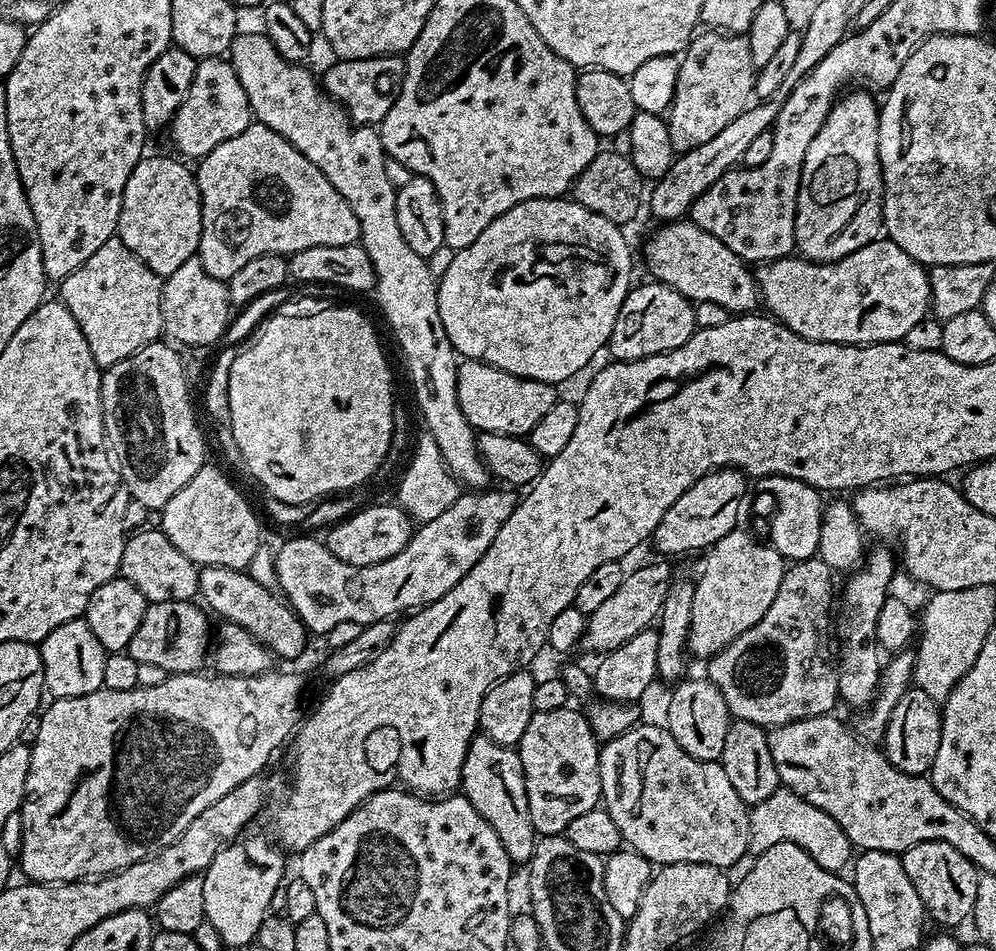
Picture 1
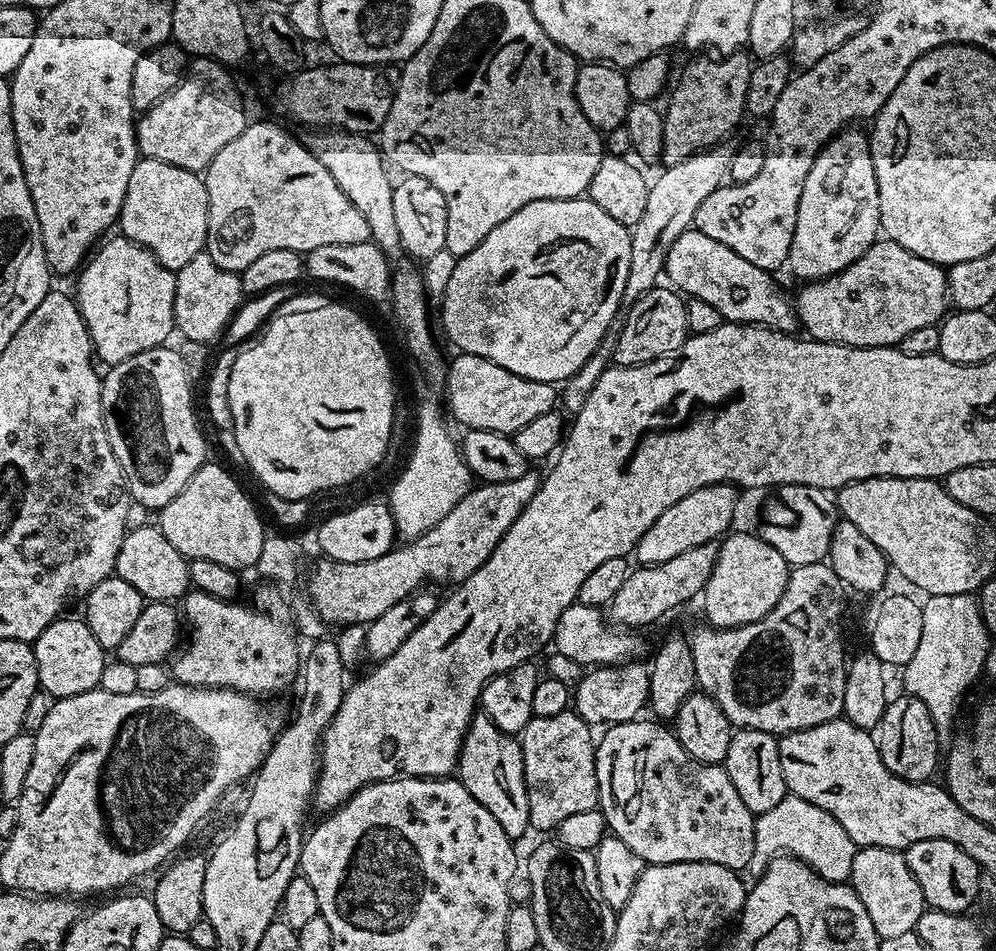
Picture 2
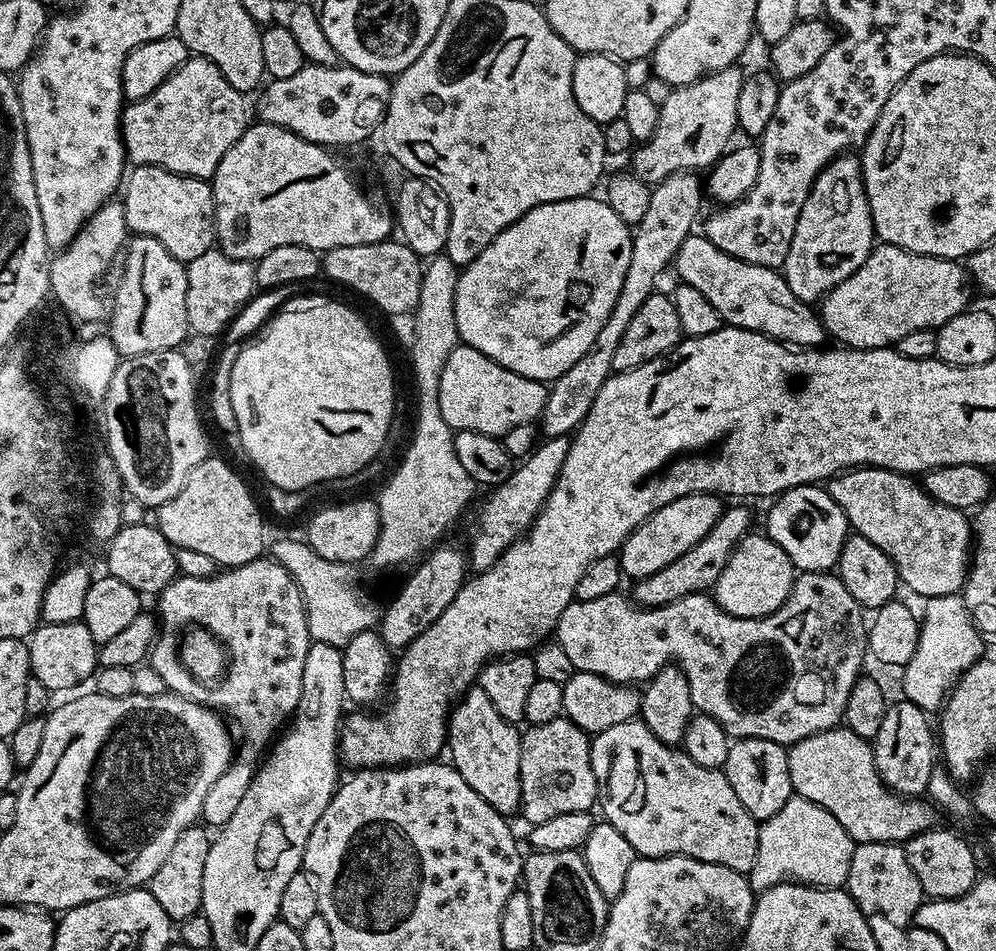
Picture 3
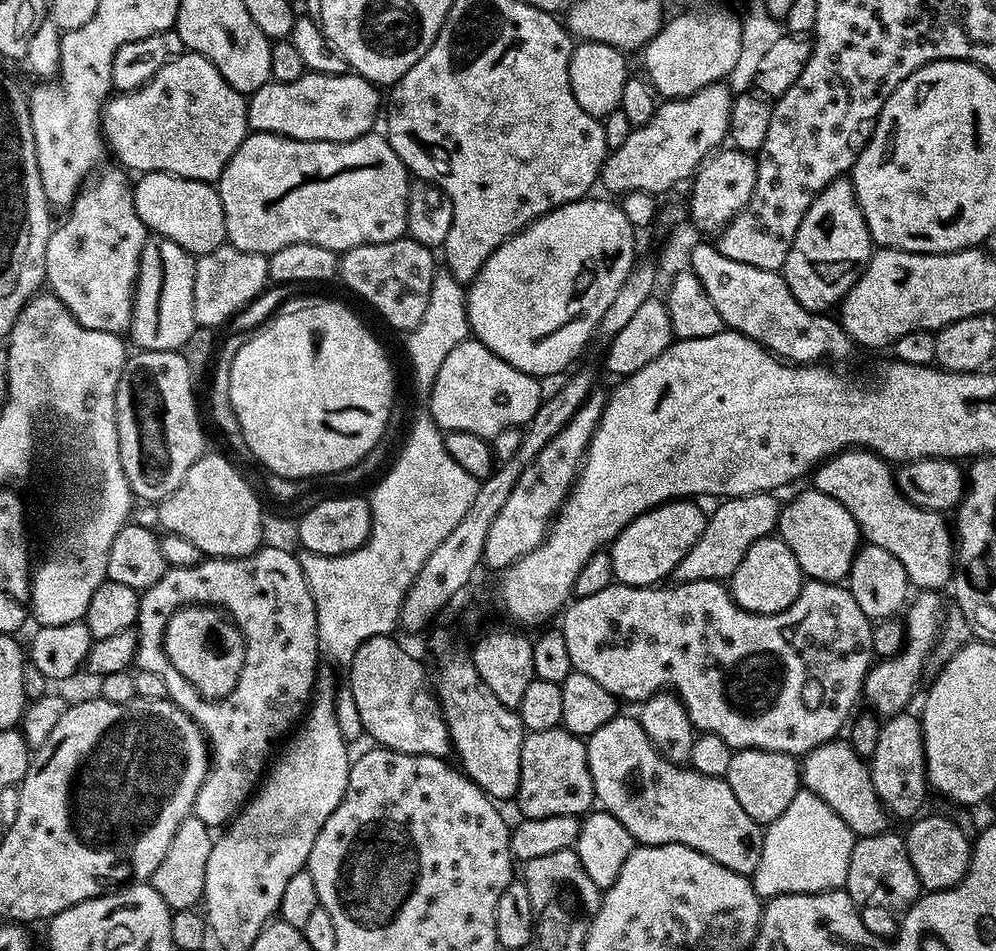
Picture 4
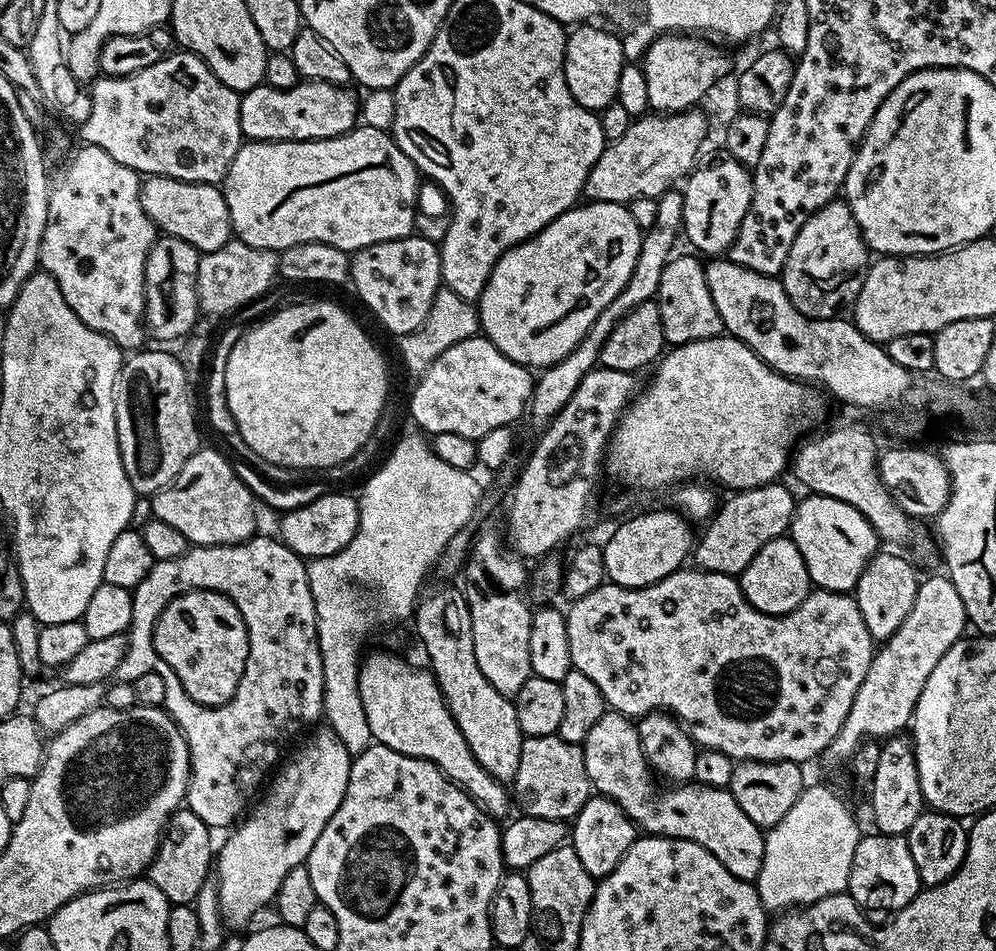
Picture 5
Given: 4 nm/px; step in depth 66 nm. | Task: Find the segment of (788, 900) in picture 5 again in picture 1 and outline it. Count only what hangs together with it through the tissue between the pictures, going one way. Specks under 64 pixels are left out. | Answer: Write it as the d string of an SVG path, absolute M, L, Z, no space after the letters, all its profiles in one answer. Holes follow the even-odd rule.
M783 786L770 794L766 802L751 805L748 814L748 851L753 857L758 857L780 840L789 840L791 844L798 845L810 853L818 866L834 873L844 870L840 868L847 869L854 856L854 845L846 838L842 826L838 826L838 822L830 818L830 814L826 814L818 806L810 806L810 802Z

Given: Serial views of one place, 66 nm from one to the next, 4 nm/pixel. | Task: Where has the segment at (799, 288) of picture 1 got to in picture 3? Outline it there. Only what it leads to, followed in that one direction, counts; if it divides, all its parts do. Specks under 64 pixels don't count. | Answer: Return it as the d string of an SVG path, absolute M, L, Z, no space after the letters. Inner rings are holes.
M883 242L873 247L872 253L858 266L850 278L838 282L824 299L819 301L818 315L824 323L824 331L833 341L849 348L890 348L896 345L906 334L914 330L941 328L950 318L969 307L968 288L970 277L963 263L955 260L943 260L941 256L920 256L917 252L907 252L893 244Z

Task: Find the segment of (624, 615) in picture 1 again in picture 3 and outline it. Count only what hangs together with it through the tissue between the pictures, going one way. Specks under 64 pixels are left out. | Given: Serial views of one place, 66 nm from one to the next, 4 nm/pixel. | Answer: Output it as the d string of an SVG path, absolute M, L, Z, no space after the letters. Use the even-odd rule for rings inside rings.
M725 507L718 522L714 522L714 530L710 530L710 534L706 534L706 538L702 538L702 542L690 546L690 550L686 550L686 554L682 554L682 558L674 558L674 562L670 562L670 566L658 570L658 574L650 574L646 578L635 581L635 603L646 608L657 608L674 602L678 598L686 598L695 592L707 593L709 590L715 589L718 574L722 574L722 570L726 570L726 562L730 560L730 554L736 549L741 538L749 535L751 528L748 527L751 524L752 512L750 509Z

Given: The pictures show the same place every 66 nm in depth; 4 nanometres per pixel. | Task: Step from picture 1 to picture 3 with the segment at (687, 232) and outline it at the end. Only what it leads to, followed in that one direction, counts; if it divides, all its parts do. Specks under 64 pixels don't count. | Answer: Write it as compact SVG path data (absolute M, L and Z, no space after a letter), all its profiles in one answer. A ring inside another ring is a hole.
M693 234L684 239L674 261L675 268L680 275L679 283L700 291L710 301L710 306L718 310L725 325L761 332L781 344L798 348L814 348L825 343L824 323L819 315L797 298L777 269L742 262L718 250L718 246L703 234Z

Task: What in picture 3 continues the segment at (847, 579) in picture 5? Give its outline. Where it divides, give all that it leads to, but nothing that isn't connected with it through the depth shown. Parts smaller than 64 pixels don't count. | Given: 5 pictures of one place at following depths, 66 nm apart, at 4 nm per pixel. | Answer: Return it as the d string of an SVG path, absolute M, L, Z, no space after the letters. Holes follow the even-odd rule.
M803 484L787 488L771 504L766 535L782 546L793 568L800 572L827 572L839 565L842 546L850 535L850 525L842 506L834 502L827 487Z

